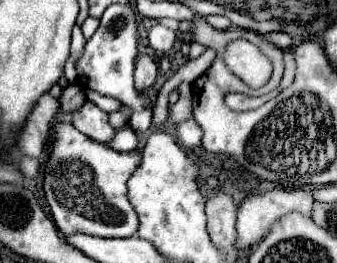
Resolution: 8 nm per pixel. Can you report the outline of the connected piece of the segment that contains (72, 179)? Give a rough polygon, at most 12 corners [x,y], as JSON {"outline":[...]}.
{"outline":[[53,126],[43,190],[59,232],[133,236],[137,150]]}

